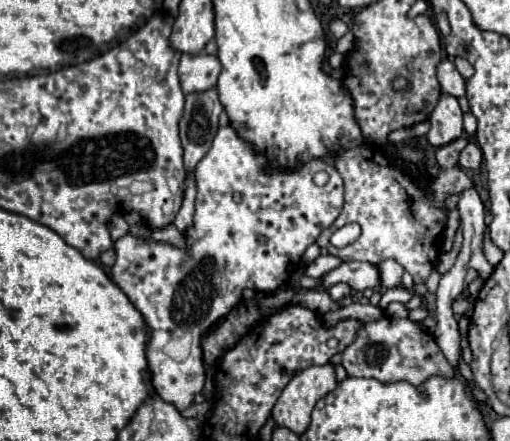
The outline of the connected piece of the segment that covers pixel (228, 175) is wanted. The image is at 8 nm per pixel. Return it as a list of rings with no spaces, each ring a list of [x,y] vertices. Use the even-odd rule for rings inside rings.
[[[221,127],[213,139],[213,147],[201,159],[195,169],[197,181],[197,201],[195,201],[195,225],[189,233],[185,233],[187,249],[177,249],[173,245],[163,245],[151,241],[143,241],[127,233],[125,237],[115,241],[117,261],[111,269],[113,281],[119,289],[131,299],[131,303],[143,313],[147,327],[151,329],[151,341],[147,343],[147,361],[153,375],[153,387],[163,401],[175,405],[175,409],[185,411],[193,397],[201,391],[205,371],[203,371],[203,355],[201,355],[201,337],[203,333],[221,317],[225,317],[239,301],[243,289],[253,289],[259,293],[271,293],[283,287],[291,273],[291,259],[301,259],[305,249],[317,241],[323,227],[331,227],[343,209],[343,179],[339,171],[323,161],[313,159],[307,161],[299,171],[293,173],[265,173],[265,157],[255,155],[255,151],[237,137],[233,127]],[[317,171],[325,171],[329,181],[319,187],[313,183],[313,175]],[[239,191],[243,195],[241,203],[233,201],[233,193]],[[257,235],[265,235],[267,243],[257,243]],[[187,337],[185,355],[173,355],[169,349],[171,341],[181,341]]]

